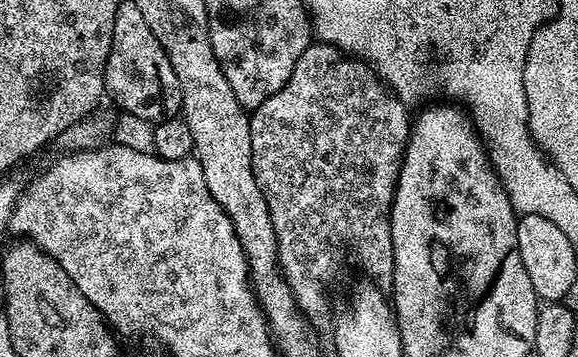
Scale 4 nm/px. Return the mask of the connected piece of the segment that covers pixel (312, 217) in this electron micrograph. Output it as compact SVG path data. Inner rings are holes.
M314 41L305 49L303 56L299 56L299 60L295 64L295 72L291 72L287 84L283 88L279 88L279 92L275 92L275 96L263 100L263 104L259 104L259 108L249 114L249 127L251 128L251 164L253 165L253 171L255 172L255 180L259 184L259 192L263 192L263 200L267 202L267 212L271 214L271 228L275 230L275 240L277 241L277 262L281 266L281 275L283 275L287 280L287 284L291 288L291 292L297 301L297 306L305 313L305 317L314 324L320 323L320 318L325 318L329 314L329 298L325 295L325 281L336 272L337 265L341 262L341 245L343 245L344 242L353 249L353 254L357 257L358 264L374 278L370 279L372 279L378 287L388 287L393 281L393 245L391 244L391 220L389 217L391 216L391 208L393 207L393 197L395 196L395 188L397 187L397 177L401 171L401 157L405 155L405 146L409 143L411 114L408 114L405 110L408 110L406 103L402 102L401 99L398 98L380 78L378 78L376 70L374 70L369 63L345 54L342 50L336 50L334 46L328 46L325 42Z

